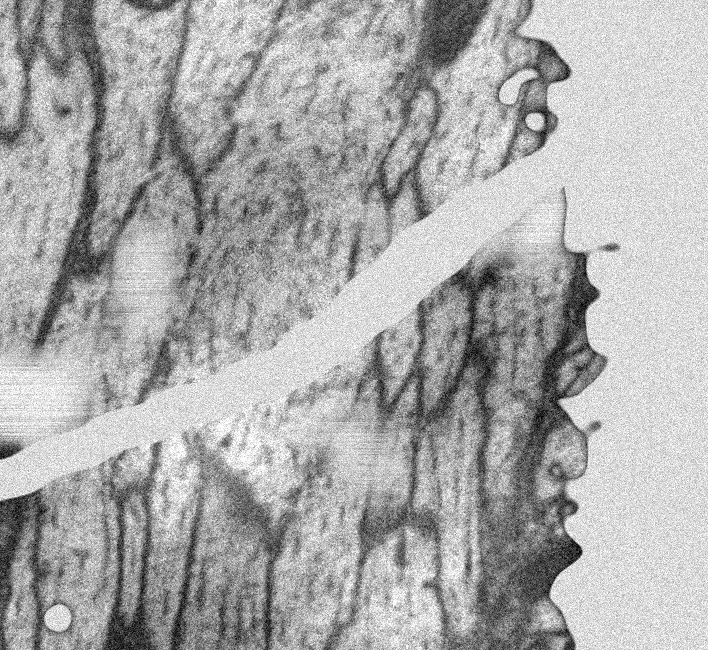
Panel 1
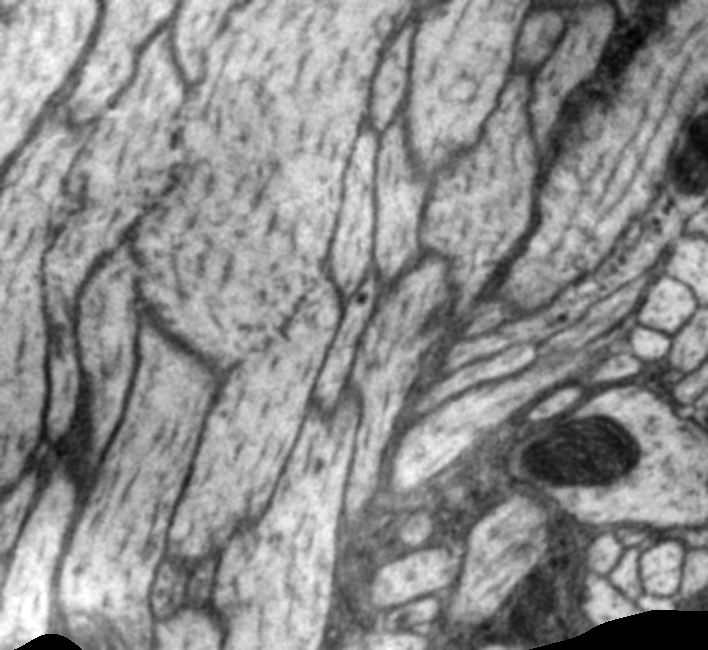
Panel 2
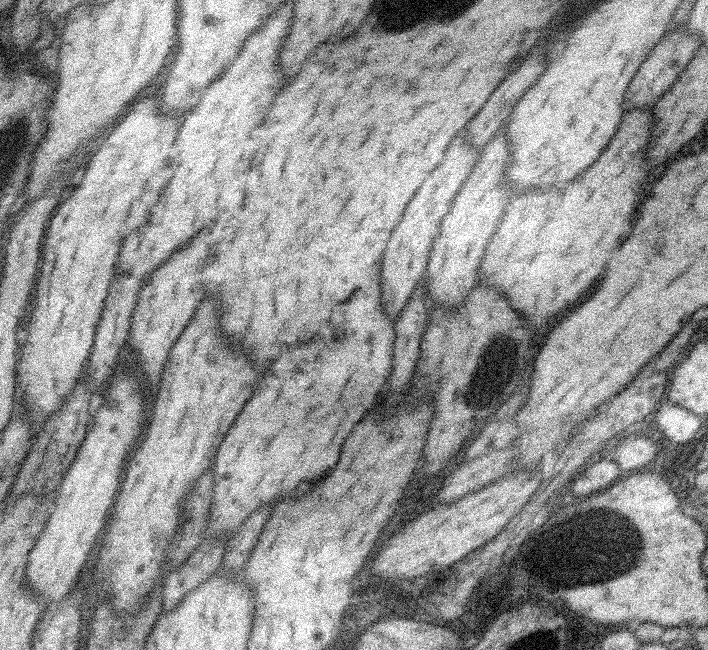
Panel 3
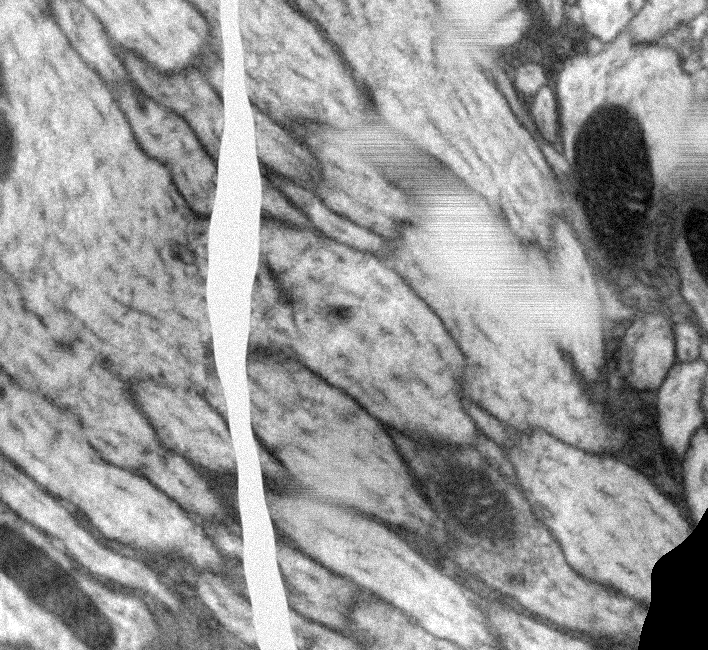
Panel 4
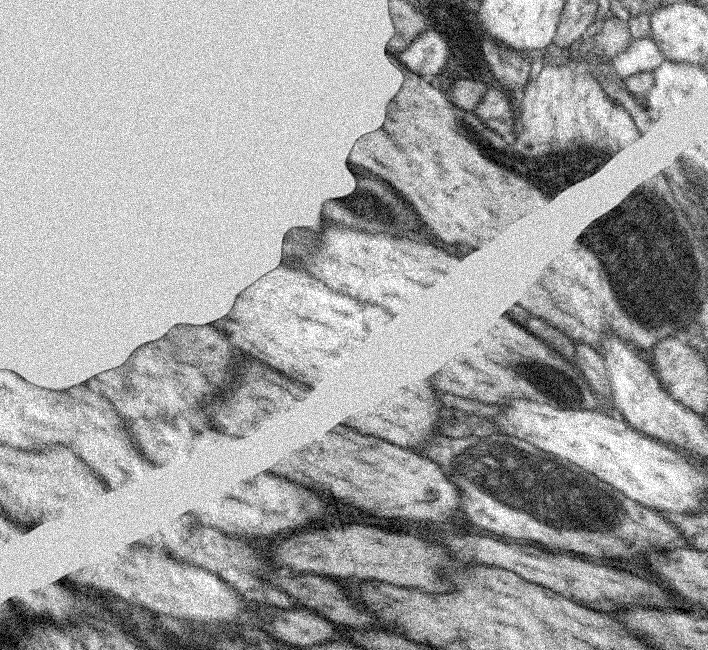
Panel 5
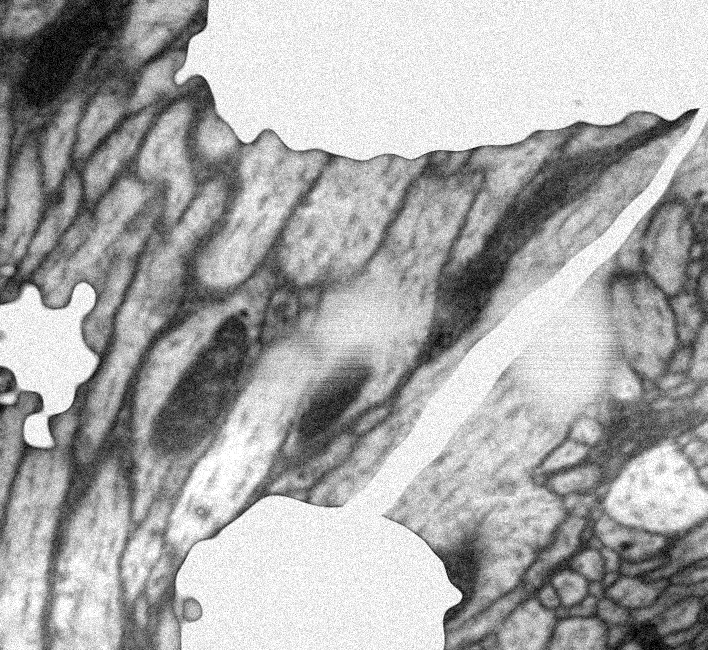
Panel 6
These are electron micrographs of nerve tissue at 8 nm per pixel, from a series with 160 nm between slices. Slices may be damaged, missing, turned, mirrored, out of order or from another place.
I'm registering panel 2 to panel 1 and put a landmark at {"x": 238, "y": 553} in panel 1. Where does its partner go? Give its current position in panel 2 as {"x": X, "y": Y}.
{"x": 155, "y": 466}

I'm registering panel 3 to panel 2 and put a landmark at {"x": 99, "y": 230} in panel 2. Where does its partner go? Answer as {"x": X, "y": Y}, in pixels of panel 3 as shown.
{"x": 159, "y": 267}

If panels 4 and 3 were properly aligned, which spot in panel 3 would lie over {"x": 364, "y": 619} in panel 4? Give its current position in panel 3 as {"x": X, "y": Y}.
{"x": 66, "y": 417}

